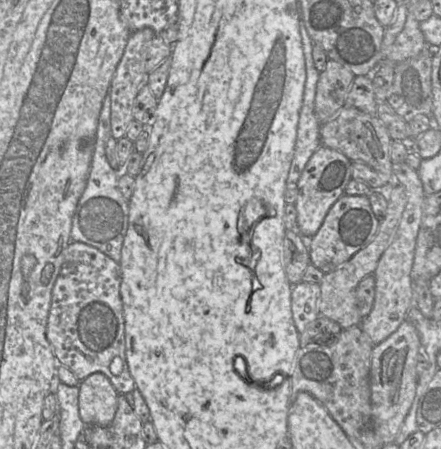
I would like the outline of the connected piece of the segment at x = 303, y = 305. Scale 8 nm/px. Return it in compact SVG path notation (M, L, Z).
M301 281L292 286L292 316L298 333L303 332L307 325L320 315L320 295L319 283Z

